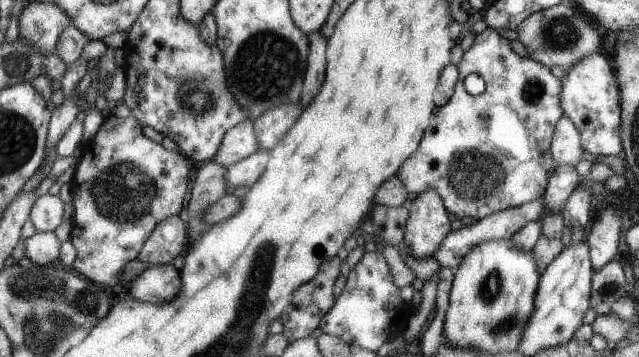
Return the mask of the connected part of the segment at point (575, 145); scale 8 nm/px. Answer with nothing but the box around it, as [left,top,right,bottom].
[551,116,584,166]

